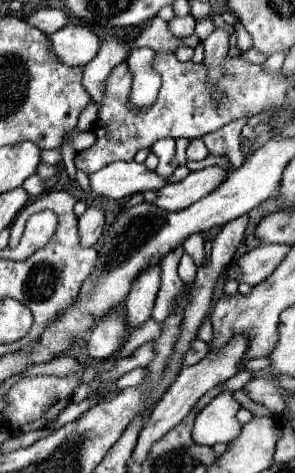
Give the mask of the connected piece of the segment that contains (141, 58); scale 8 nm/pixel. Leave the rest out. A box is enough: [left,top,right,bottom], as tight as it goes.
[128,48,160,108]

